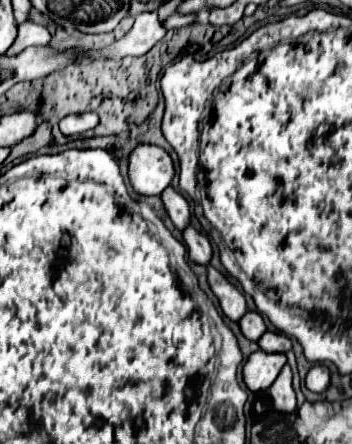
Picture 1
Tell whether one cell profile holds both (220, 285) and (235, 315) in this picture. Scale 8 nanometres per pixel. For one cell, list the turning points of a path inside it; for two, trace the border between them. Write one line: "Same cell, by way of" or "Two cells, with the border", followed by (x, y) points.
Same cell, by way of (235, 299)

